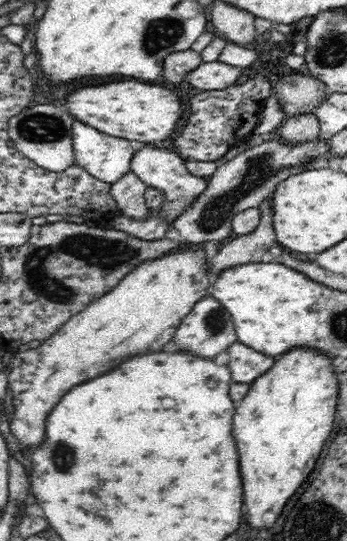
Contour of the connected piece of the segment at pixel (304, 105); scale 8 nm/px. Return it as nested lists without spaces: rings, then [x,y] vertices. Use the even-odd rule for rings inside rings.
[[[302,72],[284,76],[274,86],[274,96],[285,119],[312,113],[325,101],[328,92],[324,82]]]

